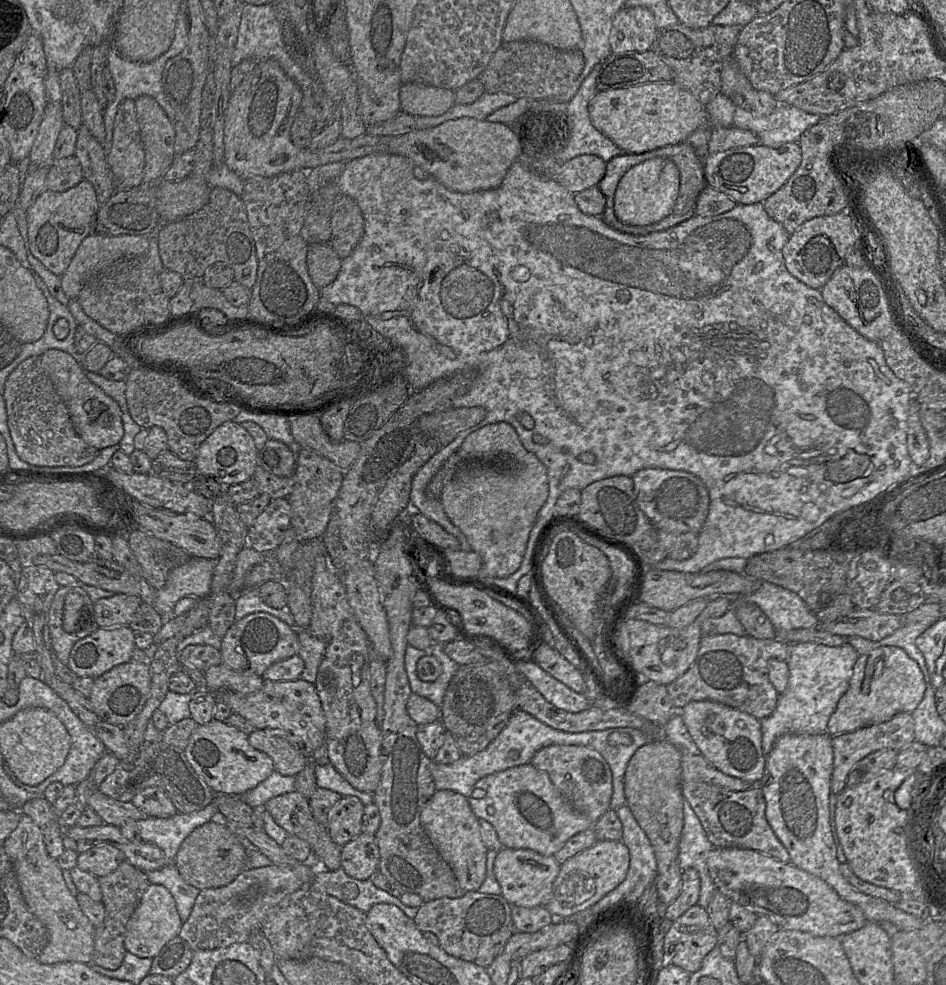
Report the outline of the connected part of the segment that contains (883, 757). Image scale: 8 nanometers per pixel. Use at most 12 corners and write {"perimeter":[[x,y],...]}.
{"perimeter":[[880,749],[858,761],[846,787],[896,767],[898,751]]}

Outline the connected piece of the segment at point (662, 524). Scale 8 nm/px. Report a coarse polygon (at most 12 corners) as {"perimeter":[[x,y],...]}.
{"perimeter":[[646,468],[636,502],[658,529],[699,533],[710,496],[696,475]]}

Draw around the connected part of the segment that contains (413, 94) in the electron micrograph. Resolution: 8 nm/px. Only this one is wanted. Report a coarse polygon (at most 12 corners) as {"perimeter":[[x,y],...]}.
{"perimeter":[[421,83],[401,84],[401,111],[439,116],[455,92]]}

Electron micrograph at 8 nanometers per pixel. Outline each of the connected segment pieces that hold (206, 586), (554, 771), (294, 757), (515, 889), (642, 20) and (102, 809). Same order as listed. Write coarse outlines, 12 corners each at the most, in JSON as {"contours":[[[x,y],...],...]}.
{"contours":[[[191,557],[154,594],[163,619],[180,599],[208,596],[218,559]],[[549,745],[529,762],[596,822],[612,773],[596,750]],[[255,729],[248,742],[295,777],[310,760],[285,738]],[[502,848],[493,864],[510,905],[545,907],[554,856]],[[623,7],[613,18],[613,54],[649,50],[651,10]],[[97,788],[87,807],[105,824],[121,827],[149,817],[131,802],[115,800]]]}

